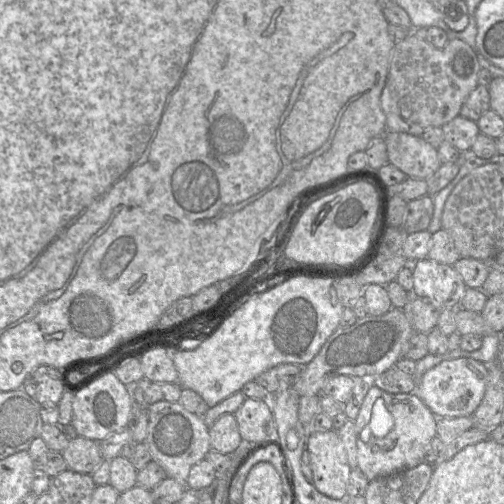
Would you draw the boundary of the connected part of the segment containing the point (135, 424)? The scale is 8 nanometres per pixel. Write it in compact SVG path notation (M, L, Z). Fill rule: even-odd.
M146 378L125 386L131 399L131 414L127 428L134 442L144 442L147 436L148 407L159 401L178 402L182 386L178 382L162 383Z

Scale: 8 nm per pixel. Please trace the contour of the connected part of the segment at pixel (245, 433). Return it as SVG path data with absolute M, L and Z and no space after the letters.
M246 398L234 415L243 439L243 446L269 437L278 438L273 412L265 401Z

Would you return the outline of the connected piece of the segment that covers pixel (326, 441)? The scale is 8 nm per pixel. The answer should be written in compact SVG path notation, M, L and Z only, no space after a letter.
M310 431L307 451L311 460L314 487L327 497L346 500L347 483L352 469L337 431Z

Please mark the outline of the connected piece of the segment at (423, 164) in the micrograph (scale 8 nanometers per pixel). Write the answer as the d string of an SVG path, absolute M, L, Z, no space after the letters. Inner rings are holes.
M385 128L383 137L387 148L388 162L400 169L407 177L427 179L439 168L437 149L421 136L405 132L390 132Z

